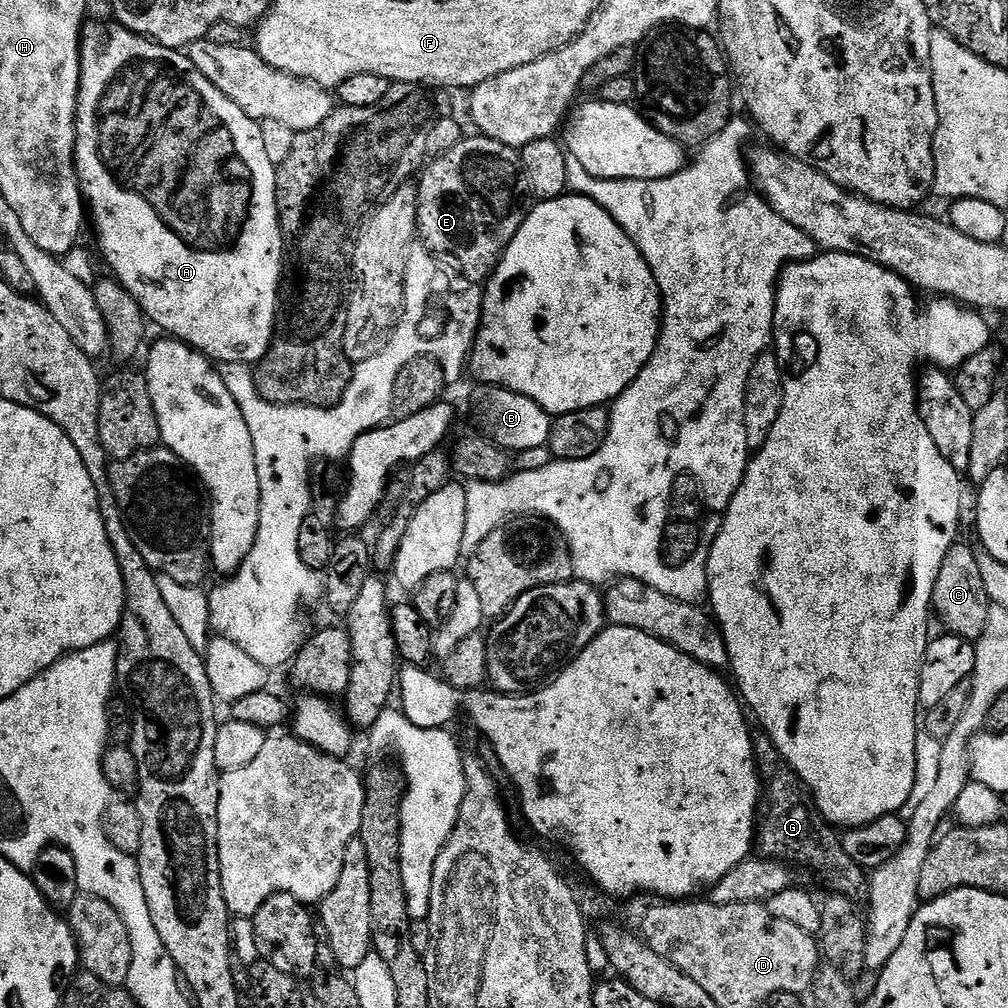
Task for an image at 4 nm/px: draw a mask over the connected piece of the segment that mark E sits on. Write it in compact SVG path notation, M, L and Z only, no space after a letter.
M469 135L460 140L454 150L435 157L419 173L418 191L420 213L416 219L416 227L422 244L424 240L423 247L441 261L449 260L453 264L449 265L471 284L483 285L500 265L504 251L510 246L514 234L518 234L530 208L528 180L520 165L519 151L488 136Z

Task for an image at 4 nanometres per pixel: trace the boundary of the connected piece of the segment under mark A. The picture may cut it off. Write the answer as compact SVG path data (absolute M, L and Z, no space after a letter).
M88 22L84 25L83 32L80 33L80 89L78 90L78 110L76 111L76 173L80 179L80 190L84 194L87 207L90 209L90 220L96 223L96 236L100 239L100 248L104 251L104 260L112 267L111 275L118 283L130 293L142 306L145 317L152 320L161 328L161 333L175 338L181 344L188 344L195 348L197 352L207 356L209 360L217 365L222 364L247 364L255 366L264 359L265 354L270 350L273 336L277 330L278 305L282 300L282 277L286 272L286 243L283 230L280 227L280 211L276 205L276 170L277 165L270 162L270 157L266 155L266 145L262 142L262 130L260 124L254 118L250 118L210 78L206 78L194 66L194 62L183 51L175 48L167 48L161 44L155 44L152 40L147 40L144 36L139 36L131 32L129 28L123 28L121 24L115 22Z

